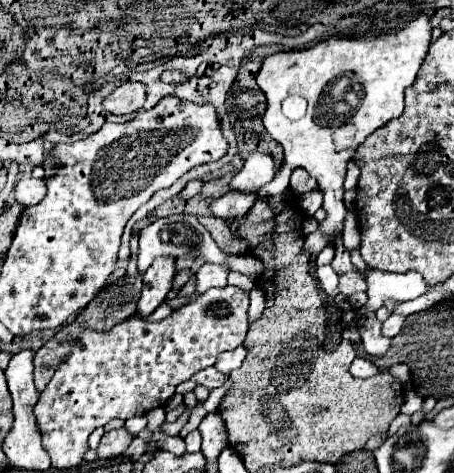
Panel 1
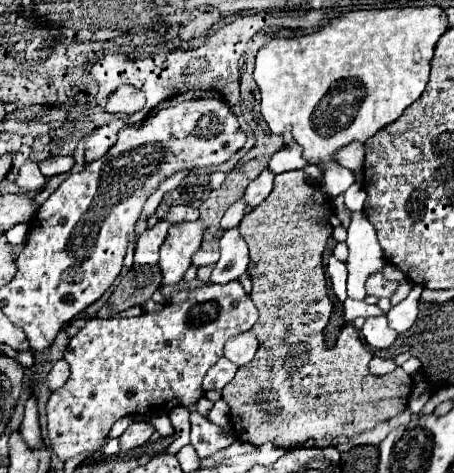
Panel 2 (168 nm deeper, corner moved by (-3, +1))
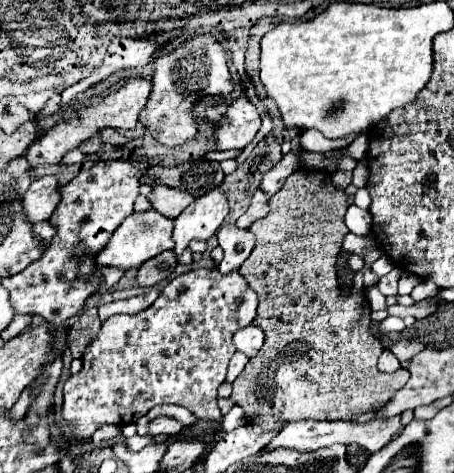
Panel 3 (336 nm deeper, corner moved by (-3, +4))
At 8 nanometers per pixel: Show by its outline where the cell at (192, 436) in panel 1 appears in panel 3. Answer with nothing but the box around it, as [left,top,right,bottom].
[62,269,258,441]

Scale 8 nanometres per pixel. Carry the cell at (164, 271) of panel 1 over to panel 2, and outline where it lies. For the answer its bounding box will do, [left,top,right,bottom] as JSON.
[160,222,204,286]

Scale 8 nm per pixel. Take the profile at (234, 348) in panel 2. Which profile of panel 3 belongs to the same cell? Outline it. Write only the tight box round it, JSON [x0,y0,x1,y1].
[234,325,264,357]

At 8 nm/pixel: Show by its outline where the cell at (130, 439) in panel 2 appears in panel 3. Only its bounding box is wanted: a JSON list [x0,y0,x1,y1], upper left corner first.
[150,417,184,437]

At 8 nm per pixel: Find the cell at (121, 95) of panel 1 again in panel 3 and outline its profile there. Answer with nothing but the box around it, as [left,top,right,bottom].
[26,79,152,167]

